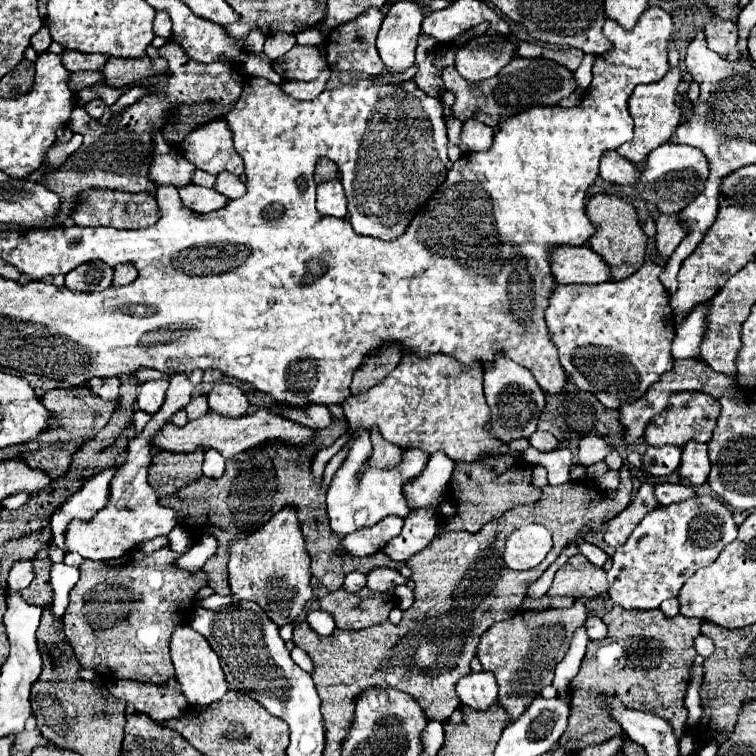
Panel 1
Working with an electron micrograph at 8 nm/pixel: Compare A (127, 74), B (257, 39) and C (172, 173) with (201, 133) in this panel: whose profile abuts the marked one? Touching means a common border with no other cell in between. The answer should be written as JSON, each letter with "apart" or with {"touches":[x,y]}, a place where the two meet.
{"A":"apart","B":"apart","C":{"touches":[182,156]}}

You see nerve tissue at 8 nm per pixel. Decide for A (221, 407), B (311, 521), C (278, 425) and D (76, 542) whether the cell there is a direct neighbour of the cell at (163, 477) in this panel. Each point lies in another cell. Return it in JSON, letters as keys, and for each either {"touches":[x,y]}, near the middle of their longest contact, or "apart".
{"A":"apart","B":{"touches":[181,487]},"C":{"touches":[183,451]},"D":{"touches":[148,481]}}

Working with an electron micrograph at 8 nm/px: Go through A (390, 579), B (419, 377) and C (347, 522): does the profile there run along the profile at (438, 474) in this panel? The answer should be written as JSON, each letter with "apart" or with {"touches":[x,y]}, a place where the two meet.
{"A":"apart","B":{"touches":[445,455]},"C":{"touches":[408,481]}}

